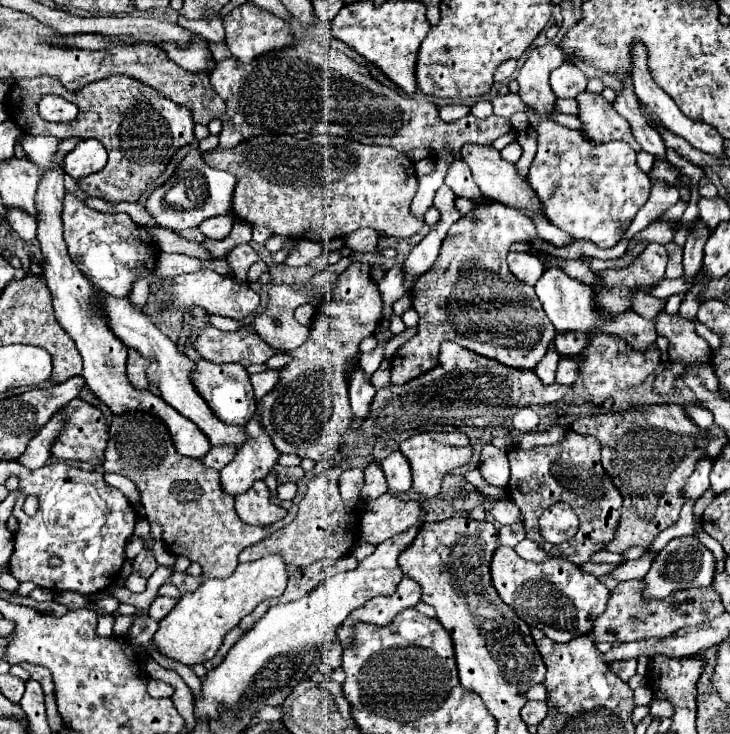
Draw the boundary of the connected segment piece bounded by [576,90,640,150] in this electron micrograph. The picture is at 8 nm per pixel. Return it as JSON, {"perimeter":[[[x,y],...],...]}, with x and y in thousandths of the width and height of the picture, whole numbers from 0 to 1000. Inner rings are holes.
{"perimeter":[[[795,125],[795,131],[789,131],[792,139],[792,161],[797,163],[797,183],[803,191],[814,193],[814,196],[827,196],[827,193],[838,193],[838,191],[855,191],[860,196],[866,196],[868,204],[877,204],[877,199],[871,196],[863,169],[858,161],[852,161],[838,142],[833,142],[827,136],[825,128],[814,128],[814,125]]]}

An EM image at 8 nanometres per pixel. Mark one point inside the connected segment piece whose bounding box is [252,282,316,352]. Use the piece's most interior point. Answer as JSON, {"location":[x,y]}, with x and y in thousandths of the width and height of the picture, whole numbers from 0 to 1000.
{"location":[379,443]}

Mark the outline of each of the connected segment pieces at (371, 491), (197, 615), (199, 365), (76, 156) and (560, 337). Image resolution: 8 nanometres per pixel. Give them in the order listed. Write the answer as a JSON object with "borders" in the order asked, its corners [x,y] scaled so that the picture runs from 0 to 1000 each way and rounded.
{"borders":[[[[504,632],[499,639],[499,665],[496,665],[496,678],[510,681],[518,678],[532,668],[532,659],[525,642],[515,632]]],[[[381,752],[359,757],[348,766],[326,768],[323,779],[312,787],[277,785],[277,796],[244,817],[236,834],[219,847],[219,856],[208,872],[225,894],[233,894],[255,907],[277,905],[296,891],[307,866],[359,817],[384,812],[392,801],[392,790],[392,766]]],[[[268,490],[266,504],[260,507],[263,523],[271,537],[282,545],[288,559],[301,569],[307,578],[337,578],[351,561],[351,542],[342,523],[342,512],[332,496],[290,496],[288,490]]],[[[121,188],[112,191],[99,207],[90,210],[88,215],[88,234],[96,237],[99,243],[112,243],[121,237],[129,237],[145,226],[145,202],[137,196],[137,191]]],[[[770,452],[762,455],[762,477],[770,485],[792,485],[805,471],[805,455],[800,452]]]]}

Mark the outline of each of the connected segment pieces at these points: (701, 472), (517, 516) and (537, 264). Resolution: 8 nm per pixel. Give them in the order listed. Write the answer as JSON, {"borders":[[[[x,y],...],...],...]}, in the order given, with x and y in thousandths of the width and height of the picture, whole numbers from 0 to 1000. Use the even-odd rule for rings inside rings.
{"borders":[[[[962,621],[959,629],[953,629],[953,638],[948,643],[948,649],[942,651],[940,662],[937,662],[937,676],[945,681],[953,681],[959,678],[970,665],[973,665],[973,654],[970,654],[970,646],[973,646],[973,638],[975,638],[975,627],[970,627],[970,621]]],[[[674,681],[674,703],[682,714],[704,714],[704,711],[715,711],[715,700],[707,692],[707,687],[701,681]]],[[[699,343],[696,346],[696,362],[712,384],[726,387],[726,390],[732,390],[745,371],[742,357],[734,349],[718,346],[718,343]]]]}

